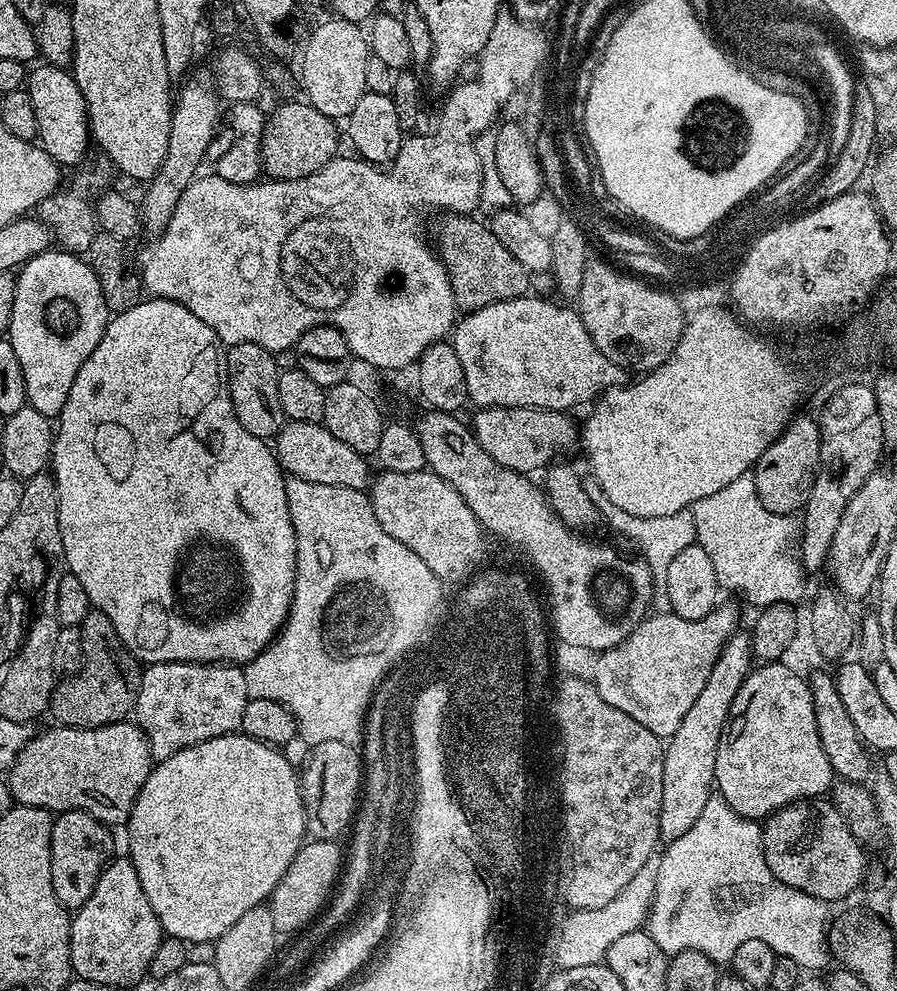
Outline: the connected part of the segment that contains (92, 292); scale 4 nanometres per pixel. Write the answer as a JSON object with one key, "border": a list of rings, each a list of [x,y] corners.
{"border":[[[49,250],[31,256],[25,264],[21,264],[15,273],[16,289],[14,290],[14,310],[10,314],[10,326],[8,327],[7,339],[14,346],[14,354],[18,354],[18,362],[22,365],[22,378],[26,378],[26,394],[28,395],[27,407],[38,410],[38,414],[49,418],[59,417],[62,406],[66,406],[66,398],[70,398],[70,386],[74,386],[74,378],[78,378],[78,370],[82,370],[82,362],[94,354],[98,342],[102,342],[102,334],[108,329],[110,319],[110,309],[108,299],[104,296],[104,288],[100,284],[100,279],[95,270],[75,252],[65,252],[63,250]]]}

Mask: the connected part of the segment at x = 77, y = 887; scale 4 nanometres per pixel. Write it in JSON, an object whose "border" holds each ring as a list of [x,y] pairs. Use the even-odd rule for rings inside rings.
{"border":[[[61,812],[53,819],[50,838],[50,878],[58,902],[69,910],[80,908],[94,886],[108,861],[113,859],[112,836],[109,825],[102,823],[85,812]]]}

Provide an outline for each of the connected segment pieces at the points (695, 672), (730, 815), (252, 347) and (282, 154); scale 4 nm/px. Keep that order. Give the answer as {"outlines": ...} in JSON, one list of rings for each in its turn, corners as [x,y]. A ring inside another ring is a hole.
{"outlines":[[[[723,604],[701,620],[671,614],[649,615],[617,648],[608,648],[597,655],[590,679],[598,694],[614,710],[622,710],[634,722],[642,722],[655,736],[672,736],[698,694],[702,694],[702,686],[706,686],[706,678],[710,678],[710,670],[718,662],[724,643],[737,631],[735,610]]],[[[713,794],[708,799],[706,807],[704,807],[702,814],[698,817],[698,822],[694,822],[694,826],[690,826],[690,830],[686,830],[686,834],[682,834],[677,840],[671,841],[667,847],[668,849],[665,852],[663,849],[658,856],[660,861],[658,878],[654,886],[653,898],[646,921],[646,930],[650,934],[650,938],[654,938],[654,942],[658,942],[658,946],[663,952],[675,954],[677,952],[685,952],[686,950],[698,950],[698,954],[706,954],[706,958],[713,960],[717,966],[724,966],[734,958],[734,950],[738,950],[738,946],[743,946],[746,942],[766,942],[766,946],[770,946],[776,951],[777,957],[785,956],[790,958],[791,961],[798,964],[800,969],[807,970],[812,974],[823,973],[823,968],[828,963],[833,963],[834,957],[829,940],[829,901],[814,898],[802,890],[794,890],[794,886],[786,886],[786,882],[778,882],[778,878],[774,878],[774,874],[770,874],[770,866],[766,866],[764,847],[762,846],[761,825],[757,821],[747,820],[745,816],[738,814],[719,794]]],[[[254,342],[231,345],[226,352],[228,389],[234,406],[234,414],[250,434],[268,442],[280,433],[286,423],[282,401],[278,399],[278,378],[281,370],[276,357]]],[[[307,102],[278,105],[264,122],[260,147],[263,171],[274,180],[297,180],[322,170],[341,151],[342,132],[336,128],[339,128],[337,121],[322,114],[322,110],[314,110]]]]}

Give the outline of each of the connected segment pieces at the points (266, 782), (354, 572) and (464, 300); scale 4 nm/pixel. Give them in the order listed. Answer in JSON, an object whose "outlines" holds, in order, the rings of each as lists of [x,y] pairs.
{"outlines":[[[[233,734],[230,736],[219,736],[218,738],[210,738],[206,742],[198,742],[198,746],[190,746],[186,750],[178,750],[178,754],[174,754],[170,758],[159,761],[153,767],[152,772],[146,778],[146,782],[142,786],[142,790],[138,794],[138,798],[132,807],[132,813],[129,814],[126,821],[126,829],[128,828],[128,852],[127,855],[132,861],[134,870],[138,870],[138,882],[142,882],[142,890],[146,890],[146,899],[149,900],[150,906],[154,910],[154,914],[158,918],[160,927],[164,929],[165,933],[173,940],[183,940],[188,944],[194,942],[206,942],[211,940],[213,942],[220,939],[222,934],[226,934],[226,930],[230,930],[230,926],[234,926],[234,922],[238,922],[238,918],[242,918],[242,914],[246,914],[246,910],[254,910],[254,906],[265,903],[271,897],[273,890],[278,886],[278,882],[286,874],[286,870],[290,866],[290,862],[294,862],[294,854],[298,854],[301,844],[306,840],[306,825],[308,819],[304,813],[304,799],[300,793],[300,778],[297,769],[292,769],[292,764],[283,756],[279,747],[271,744],[264,744],[260,740],[255,740],[243,734]]],[[[289,475],[284,485],[286,486],[286,502],[290,506],[290,518],[296,535],[294,594],[292,605],[288,607],[288,619],[285,620],[276,639],[243,665],[248,699],[269,700],[286,706],[286,710],[290,710],[290,714],[296,720],[299,739],[301,741],[304,739],[308,746],[315,746],[322,742],[346,742],[356,746],[364,739],[364,716],[368,712],[368,703],[372,701],[372,695],[385,683],[386,677],[394,667],[413,651],[411,648],[427,634],[428,627],[435,622],[436,615],[440,612],[440,603],[444,600],[444,592],[440,589],[443,588],[442,582],[430,570],[430,566],[426,566],[426,562],[422,562],[422,558],[414,554],[414,550],[402,546],[398,538],[390,538],[390,534],[382,530],[372,509],[371,499],[364,492],[350,490],[346,486],[322,486],[322,482],[306,482],[294,475]]],[[[444,214],[439,217],[440,225],[436,228],[436,240],[434,236],[434,247],[444,264],[446,274],[450,278],[450,286],[454,290],[457,309],[464,312],[473,312],[482,306],[490,306],[494,302],[503,300],[513,300],[519,296],[525,295],[530,288],[530,273],[524,269],[522,262],[494,238],[491,227],[484,224],[472,214]]]]}

